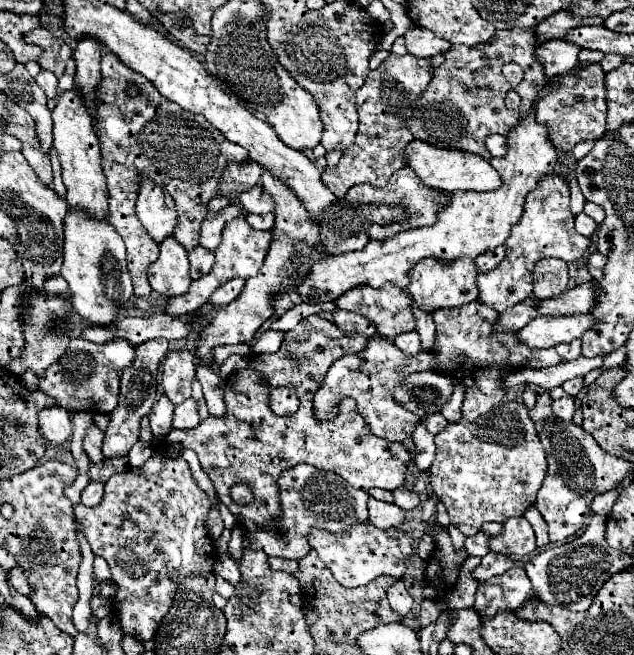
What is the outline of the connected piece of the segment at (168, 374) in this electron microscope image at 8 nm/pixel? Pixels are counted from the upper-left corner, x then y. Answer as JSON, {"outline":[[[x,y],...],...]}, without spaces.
{"outline":[[[172,351],[164,357],[162,363],[162,387],[168,399],[178,405],[186,401],[192,393],[190,385],[196,373],[194,357],[190,351]]]}

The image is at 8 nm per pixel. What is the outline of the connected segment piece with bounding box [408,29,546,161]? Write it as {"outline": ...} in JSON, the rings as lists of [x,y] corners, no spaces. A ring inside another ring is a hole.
{"outline":[[[532,29],[498,31],[496,37],[488,41],[488,45],[476,45],[472,49],[468,49],[466,45],[454,45],[452,51],[444,53],[446,61],[434,69],[432,81],[416,101],[422,103],[422,109],[414,111],[414,117],[408,119],[408,129],[414,139],[426,141],[442,149],[476,153],[488,161],[492,155],[488,153],[484,139],[490,133],[506,135],[510,127],[518,125],[522,113],[534,105],[538,89],[546,83],[544,71],[540,69],[540,63],[534,57],[534,49],[536,39]],[[510,61],[518,63],[524,69],[524,79],[518,85],[518,111],[512,111],[504,105],[506,93],[514,89],[502,75],[502,65]]]}

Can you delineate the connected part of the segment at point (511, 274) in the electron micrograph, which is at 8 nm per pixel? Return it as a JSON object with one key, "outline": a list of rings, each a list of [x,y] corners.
{"outline":[[[556,171],[540,177],[536,189],[532,189],[524,203],[524,213],[520,221],[512,227],[510,237],[506,239],[506,257],[504,261],[484,273],[478,275],[478,299],[500,311],[518,305],[520,301],[532,297],[532,269],[536,261],[546,258],[556,258],[572,263],[578,260],[592,245],[592,239],[576,233],[574,229],[574,217],[570,213],[570,191],[568,191],[568,179]]]}

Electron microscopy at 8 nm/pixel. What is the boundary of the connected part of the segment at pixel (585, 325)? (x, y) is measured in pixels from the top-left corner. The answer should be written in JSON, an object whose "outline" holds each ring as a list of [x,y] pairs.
{"outline":[[[588,313],[576,317],[534,317],[516,333],[516,337],[530,349],[546,349],[582,337],[590,327],[592,315]]]}

